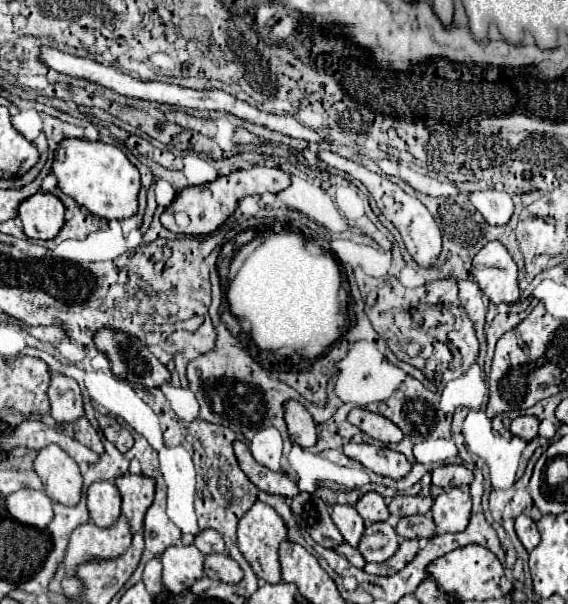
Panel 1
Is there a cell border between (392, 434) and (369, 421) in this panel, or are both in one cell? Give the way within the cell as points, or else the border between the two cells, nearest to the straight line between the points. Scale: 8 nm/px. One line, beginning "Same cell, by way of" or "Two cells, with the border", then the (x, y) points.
Same cell, by way of (380, 425)

